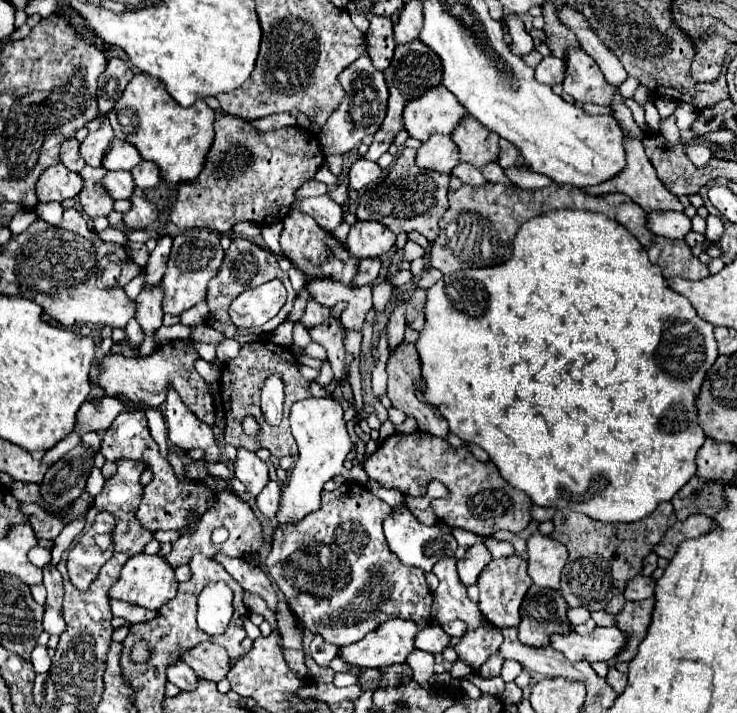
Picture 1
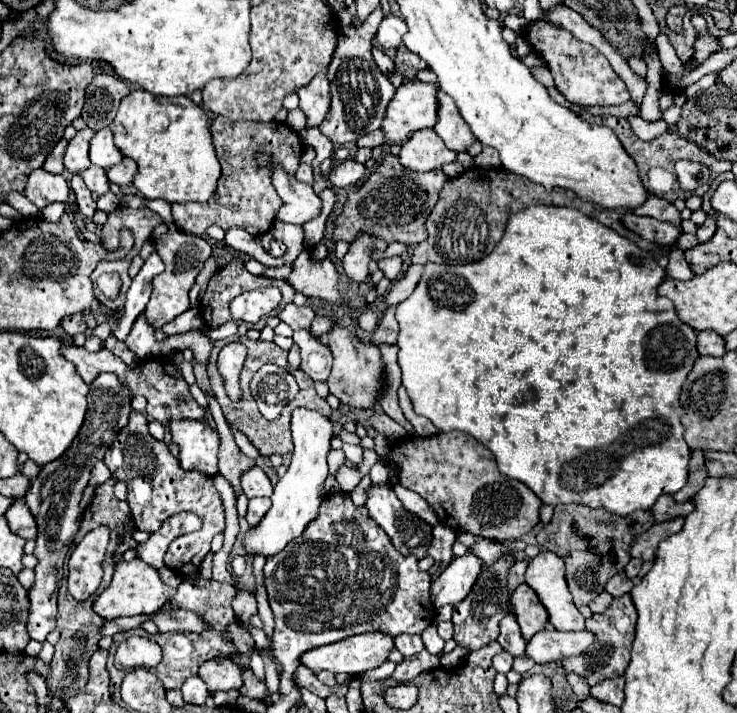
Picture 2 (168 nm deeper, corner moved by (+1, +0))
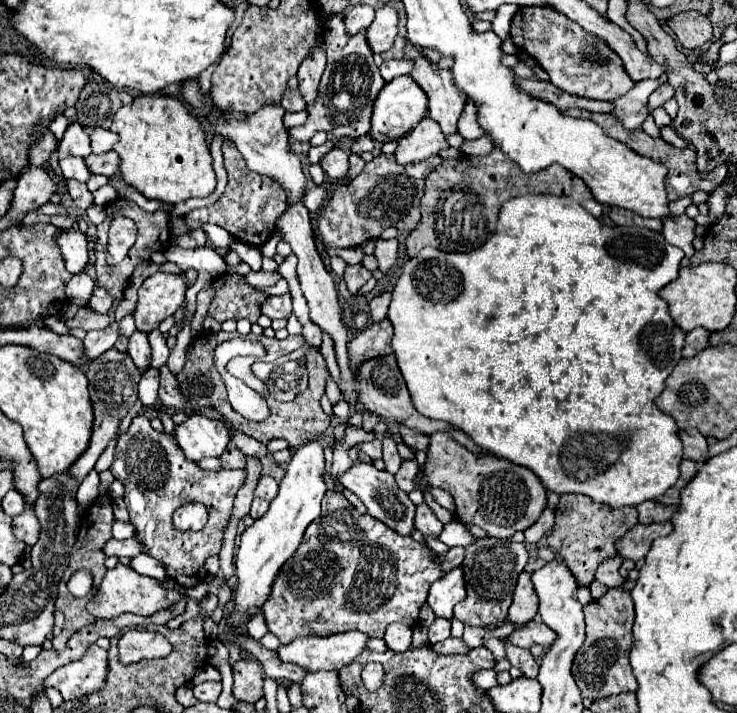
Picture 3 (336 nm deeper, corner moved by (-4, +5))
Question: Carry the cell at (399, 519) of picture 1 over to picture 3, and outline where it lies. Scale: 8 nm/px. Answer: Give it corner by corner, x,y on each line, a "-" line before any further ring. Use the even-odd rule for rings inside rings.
357,463
351,469
347,469
341,477
339,483
353,491
367,507
369,515
373,515
375,519
387,523
391,529
395,529
399,535
411,535
413,533
413,517
415,517
415,505
411,503
411,499
407,497
405,491
401,491
395,483
395,477
387,471
379,471
375,469
371,463

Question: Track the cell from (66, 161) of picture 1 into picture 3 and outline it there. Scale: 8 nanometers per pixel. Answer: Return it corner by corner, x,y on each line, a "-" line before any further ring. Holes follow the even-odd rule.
47,131
47,133
43,135
43,139
35,141
35,145
31,145
29,165
37,165
37,167
45,165
47,159
49,159
49,155
51,155
55,149
57,149
57,139
53,137
51,131

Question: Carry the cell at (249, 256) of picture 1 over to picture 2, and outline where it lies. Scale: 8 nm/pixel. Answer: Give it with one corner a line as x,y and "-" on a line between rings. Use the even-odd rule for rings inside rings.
232,258
232,260
230,260
224,268
220,268
220,270
210,278
210,282
208,282
208,288
206,288
204,296
202,296
202,308
200,308
204,322
206,322
210,328
220,328
222,324
230,322
232,318
230,318
230,312
228,312
228,304
230,304
238,294
248,292
248,290
254,290
254,288
260,288
260,286
264,286
264,284
274,284
274,286
278,286
278,288
282,290
282,296
284,296
284,298
282,298
282,302
272,314
264,316
256,324
247,324
248,329
261,331
262,328
266,326
268,317
278,315
286,304
290,304
290,302
294,300
296,290
294,290
286,280
282,280
282,278
266,278
266,276
250,274
250,272
244,268
244,260
240,260
240,258

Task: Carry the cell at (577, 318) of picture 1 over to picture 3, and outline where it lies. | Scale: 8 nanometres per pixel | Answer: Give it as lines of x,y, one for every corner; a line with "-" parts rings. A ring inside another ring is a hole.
529,193
503,201
495,233
479,249
467,253
445,253
435,247
423,247
415,257
403,263
401,273
395,279
387,319
395,331
391,347
413,405
429,419
447,421
453,427
463,429
475,445
489,453
531,469
553,493
583,493
593,501
611,507
635,507
663,495
679,477
683,445
679,441
675,421
661,413
653,399
663,391
665,379
681,359
685,333
675,327
669,317
667,303
657,293
677,277
681,259
683,251
669,245
661,233
645,227
609,227
585,211
573,197

